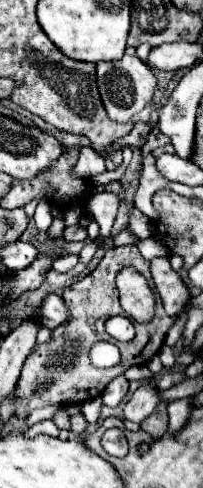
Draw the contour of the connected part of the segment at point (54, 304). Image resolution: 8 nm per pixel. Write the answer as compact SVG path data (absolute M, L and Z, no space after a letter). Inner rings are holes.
M48 294L40 304L38 316L42 318L42 326L58 328L68 322L70 310L66 308L66 302L62 302L62 298L58 294Z

